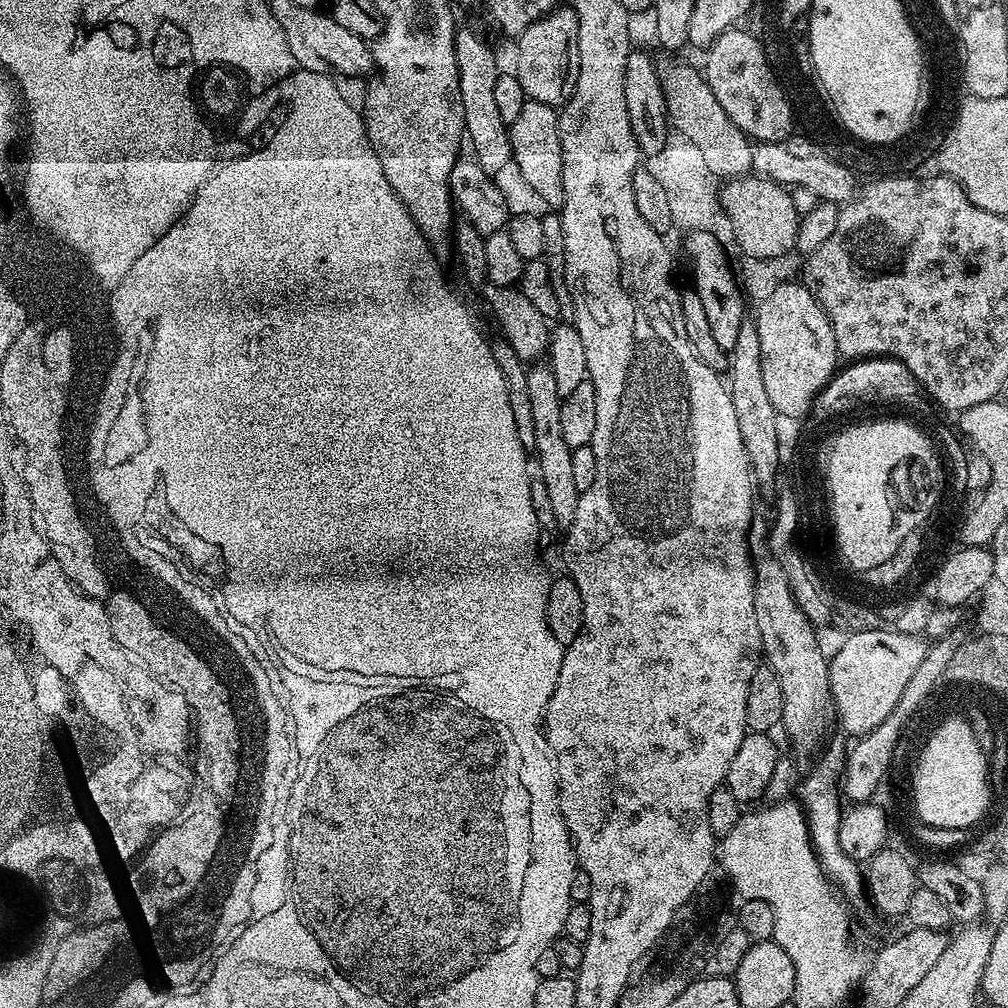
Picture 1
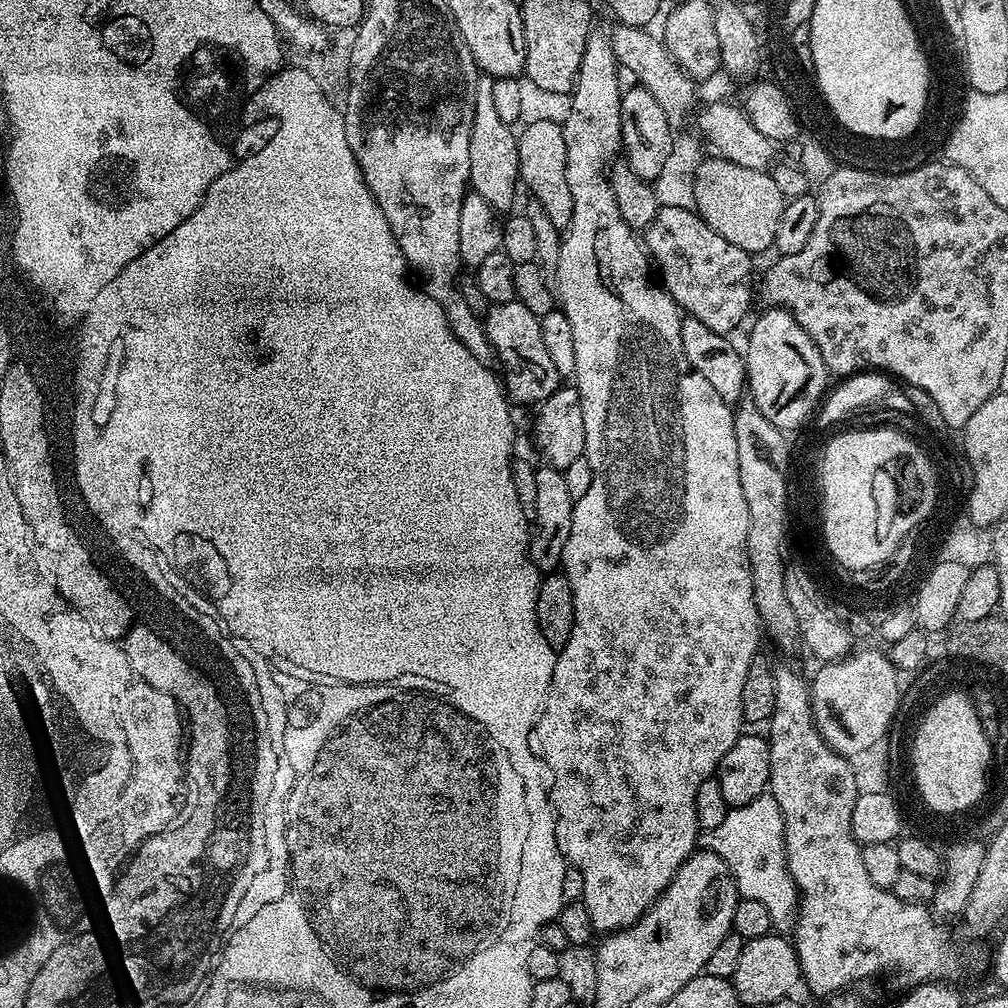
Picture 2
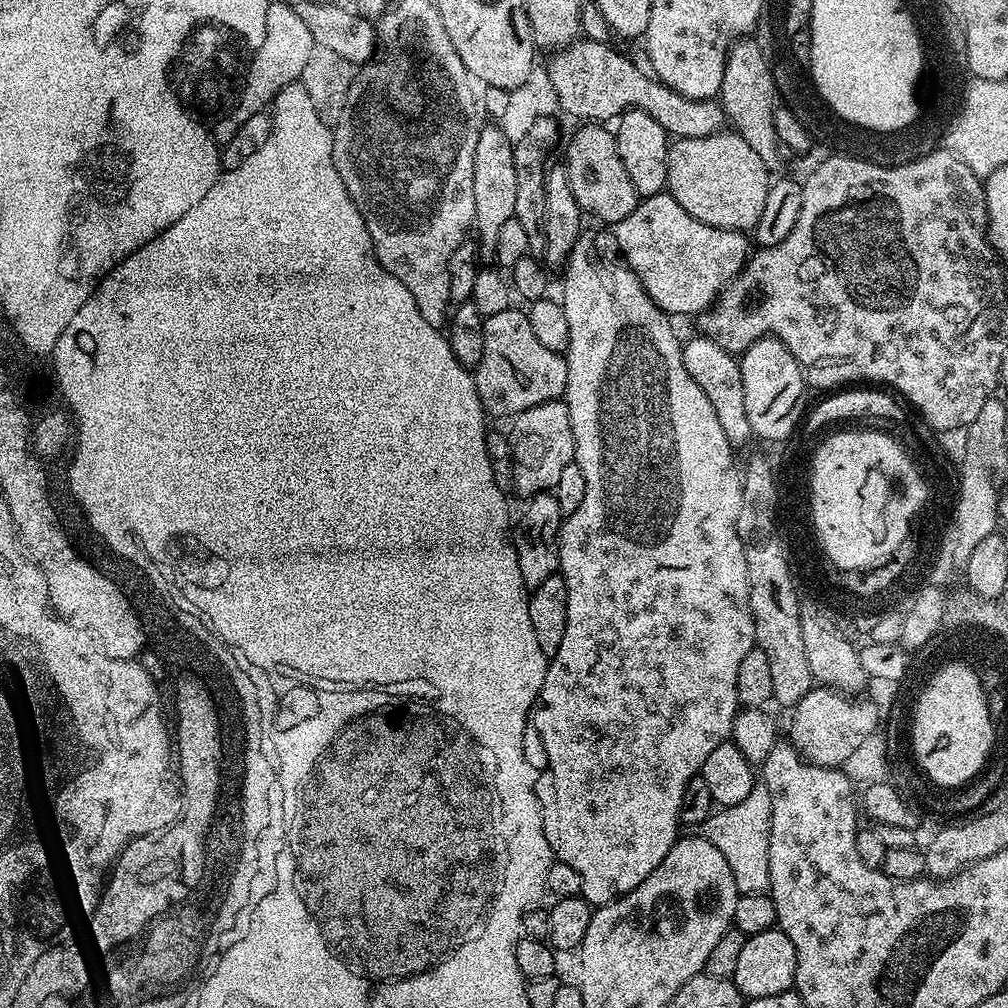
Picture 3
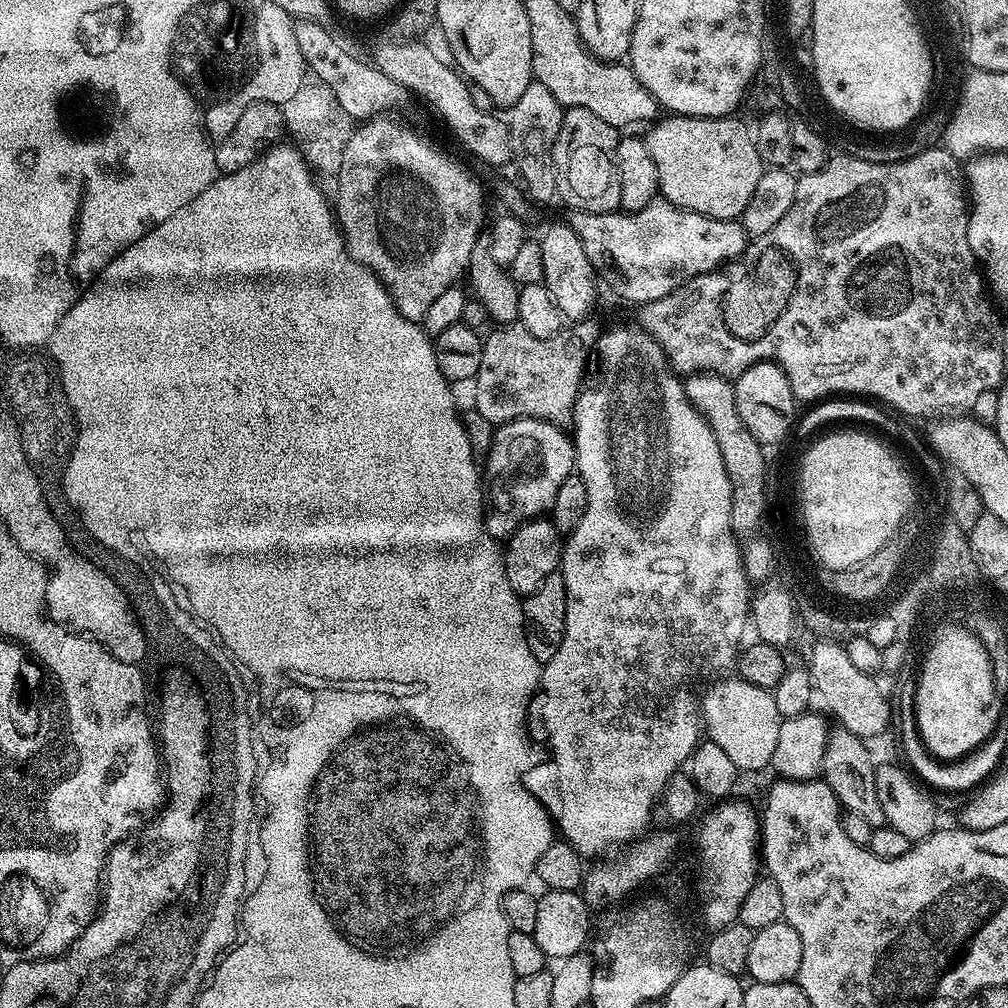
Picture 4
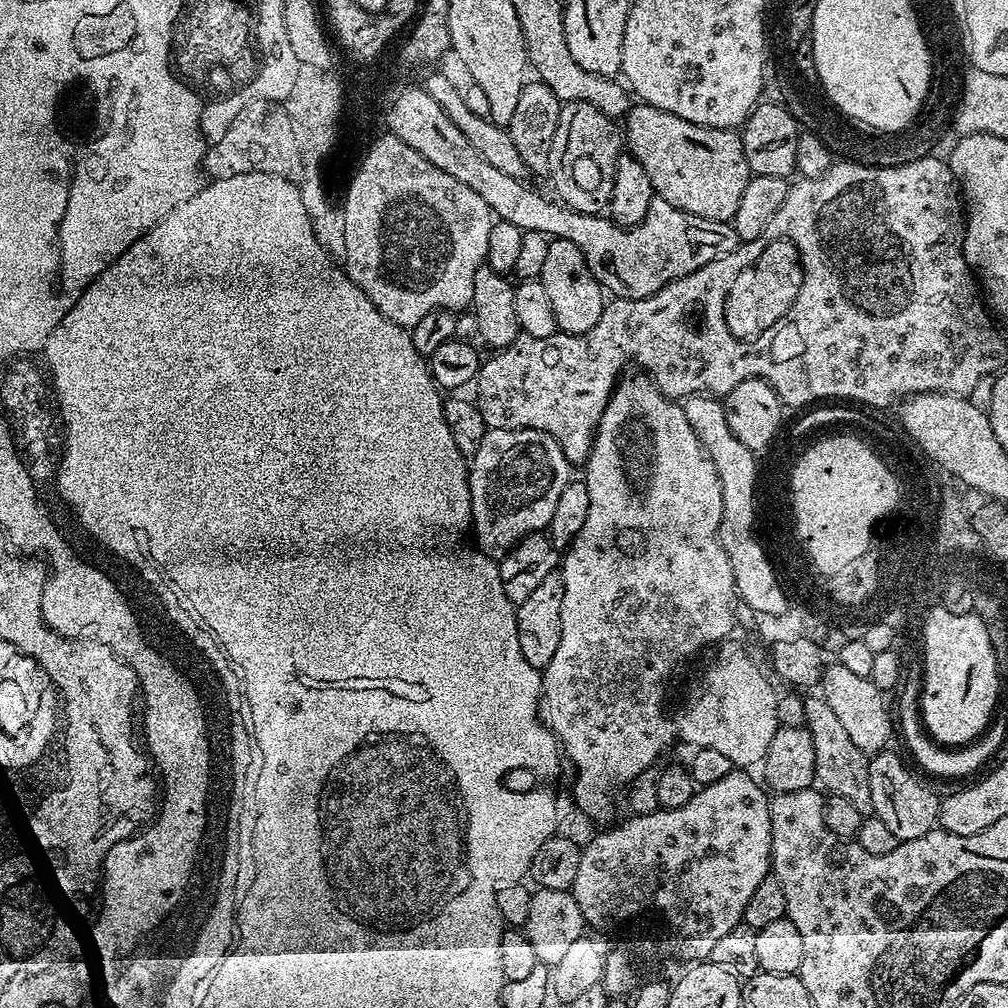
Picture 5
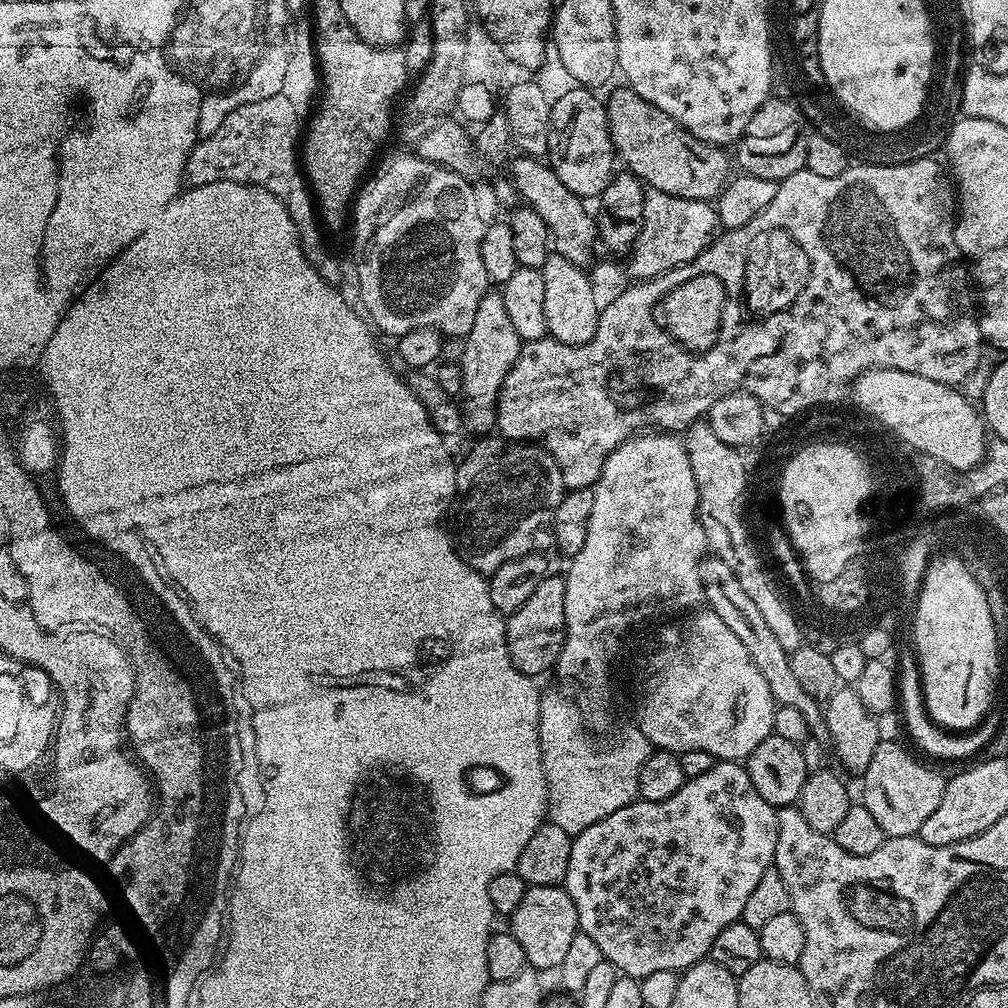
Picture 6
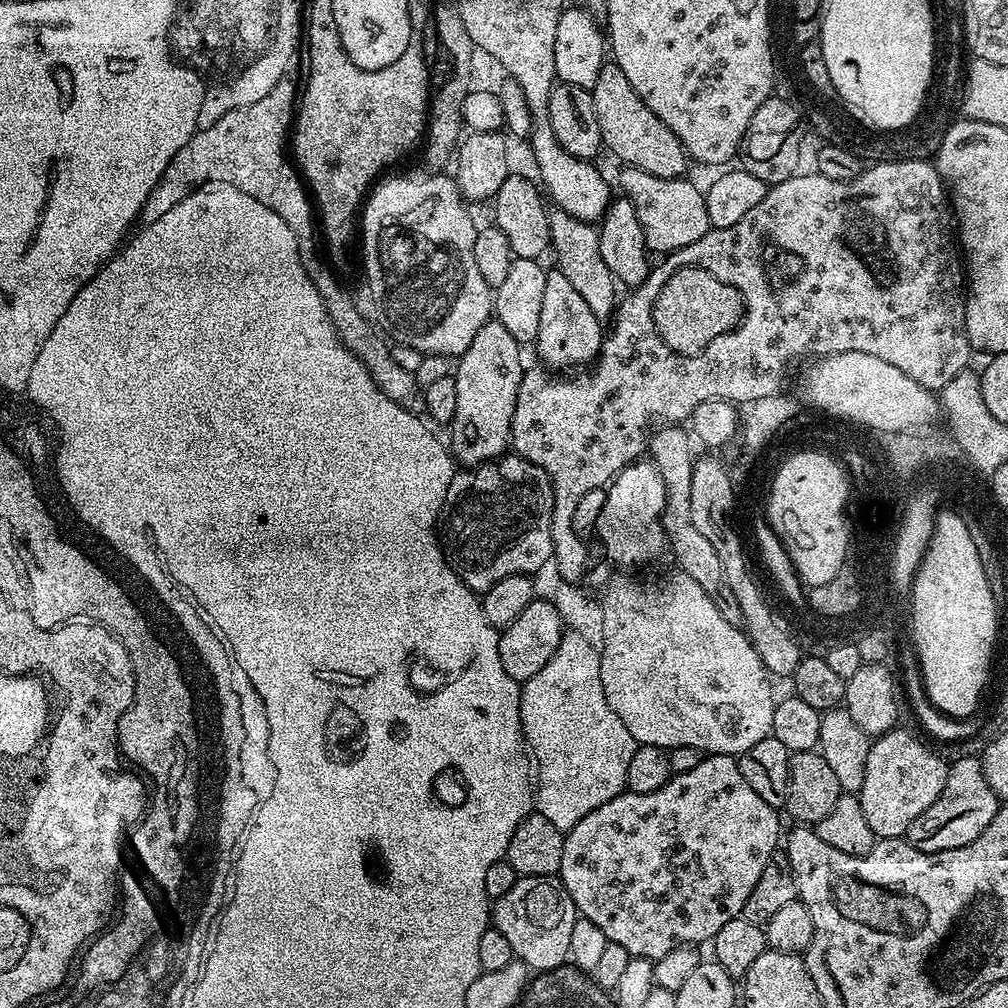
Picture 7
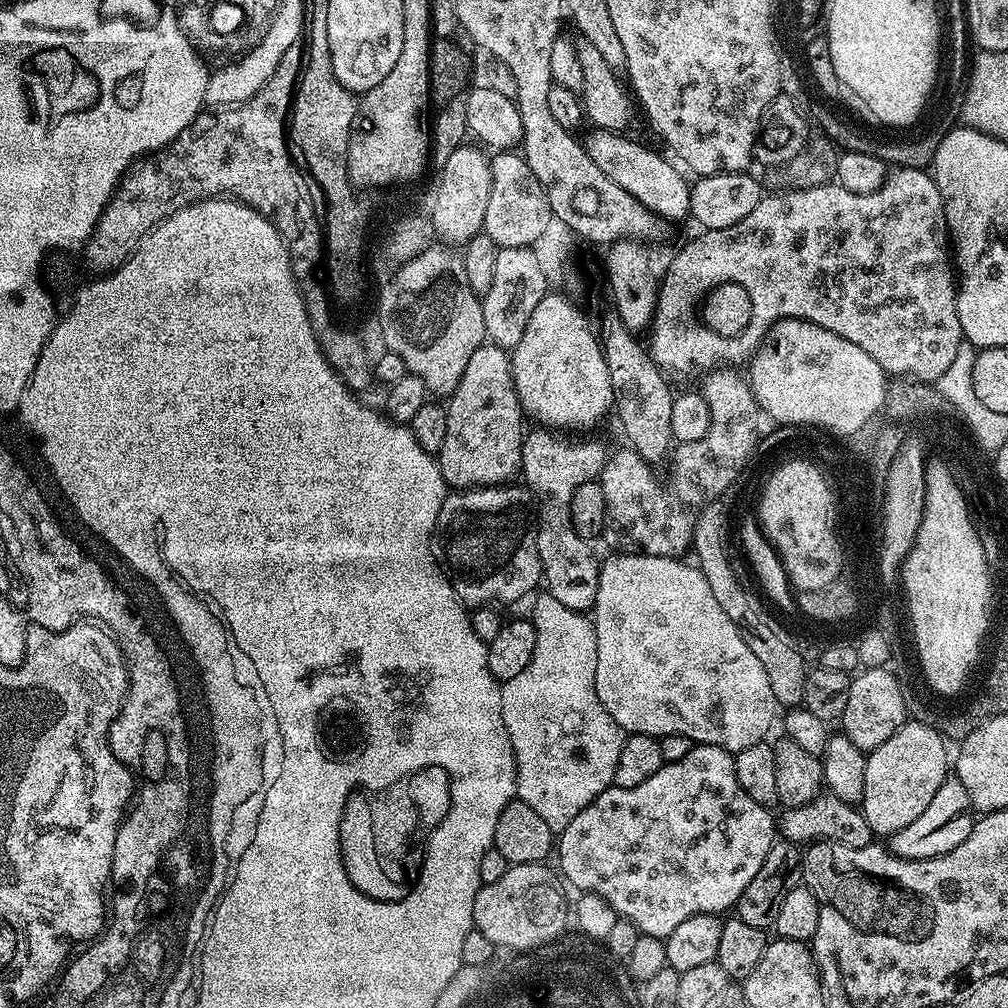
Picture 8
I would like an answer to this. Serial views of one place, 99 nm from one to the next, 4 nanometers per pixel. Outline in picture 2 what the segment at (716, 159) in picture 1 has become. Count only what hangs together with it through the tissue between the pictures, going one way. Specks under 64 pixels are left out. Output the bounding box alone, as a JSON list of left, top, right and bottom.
[610,22,697,126]

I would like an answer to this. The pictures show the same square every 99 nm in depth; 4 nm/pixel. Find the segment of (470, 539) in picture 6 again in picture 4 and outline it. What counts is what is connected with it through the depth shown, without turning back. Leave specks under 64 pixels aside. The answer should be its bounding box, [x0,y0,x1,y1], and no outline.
[486,416,576,529]

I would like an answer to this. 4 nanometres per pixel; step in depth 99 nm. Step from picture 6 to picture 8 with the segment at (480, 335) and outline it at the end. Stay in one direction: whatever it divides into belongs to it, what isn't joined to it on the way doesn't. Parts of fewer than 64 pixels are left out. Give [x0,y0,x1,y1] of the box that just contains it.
[438,342,526,489]

